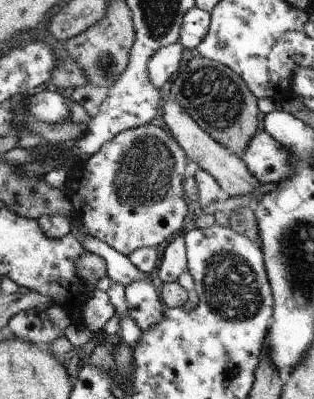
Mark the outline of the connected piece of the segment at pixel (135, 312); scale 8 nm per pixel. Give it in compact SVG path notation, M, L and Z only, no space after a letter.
M151 280L133 281L124 287L129 314L141 331L149 331L163 317L165 306L161 303Z

